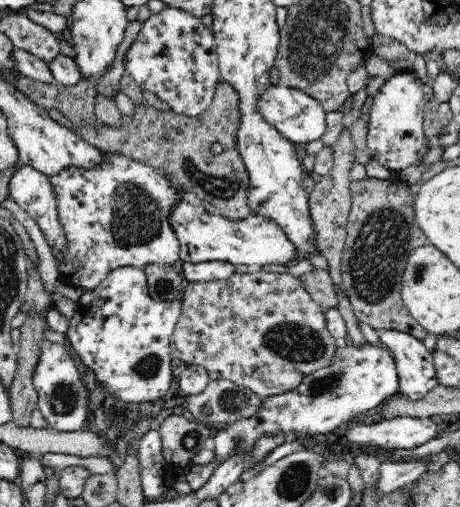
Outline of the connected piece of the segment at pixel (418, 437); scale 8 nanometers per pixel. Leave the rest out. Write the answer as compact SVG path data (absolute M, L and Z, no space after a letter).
M394 417L371 425L352 423L344 441L355 446L374 445L384 451L414 449L436 439L438 431L438 423L429 417Z

